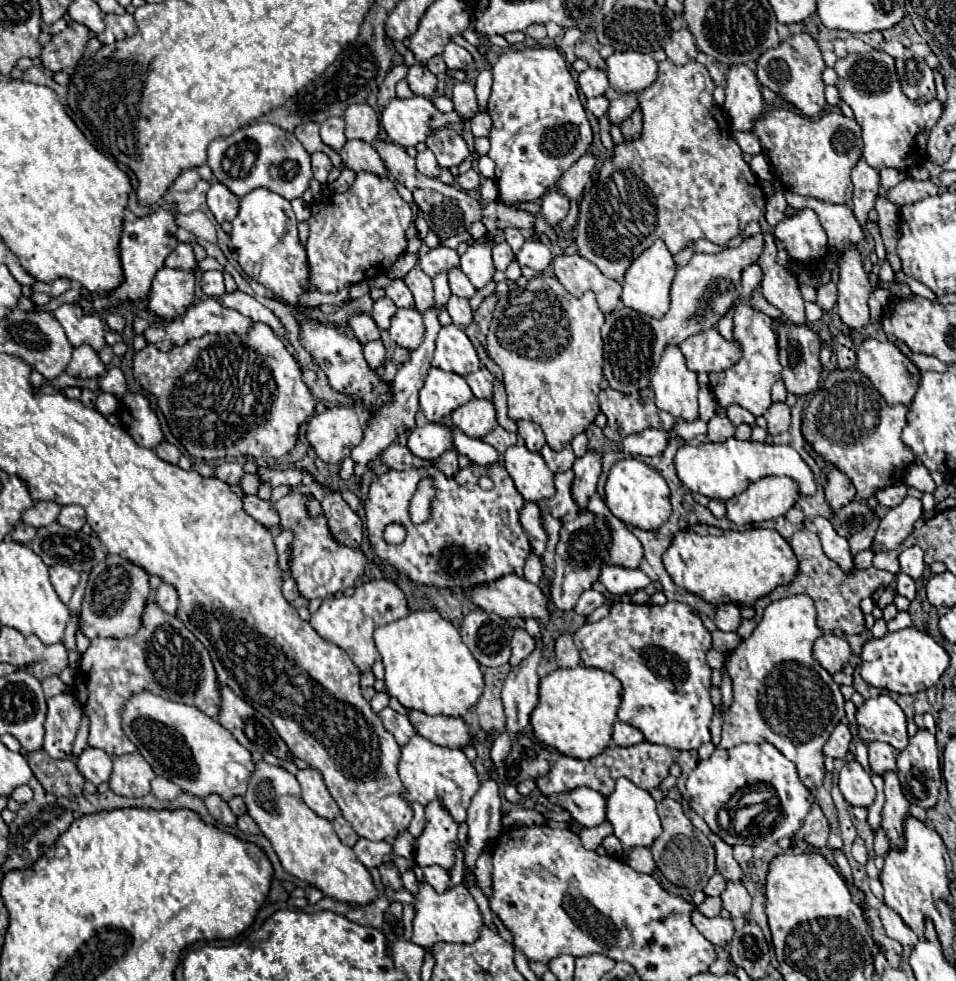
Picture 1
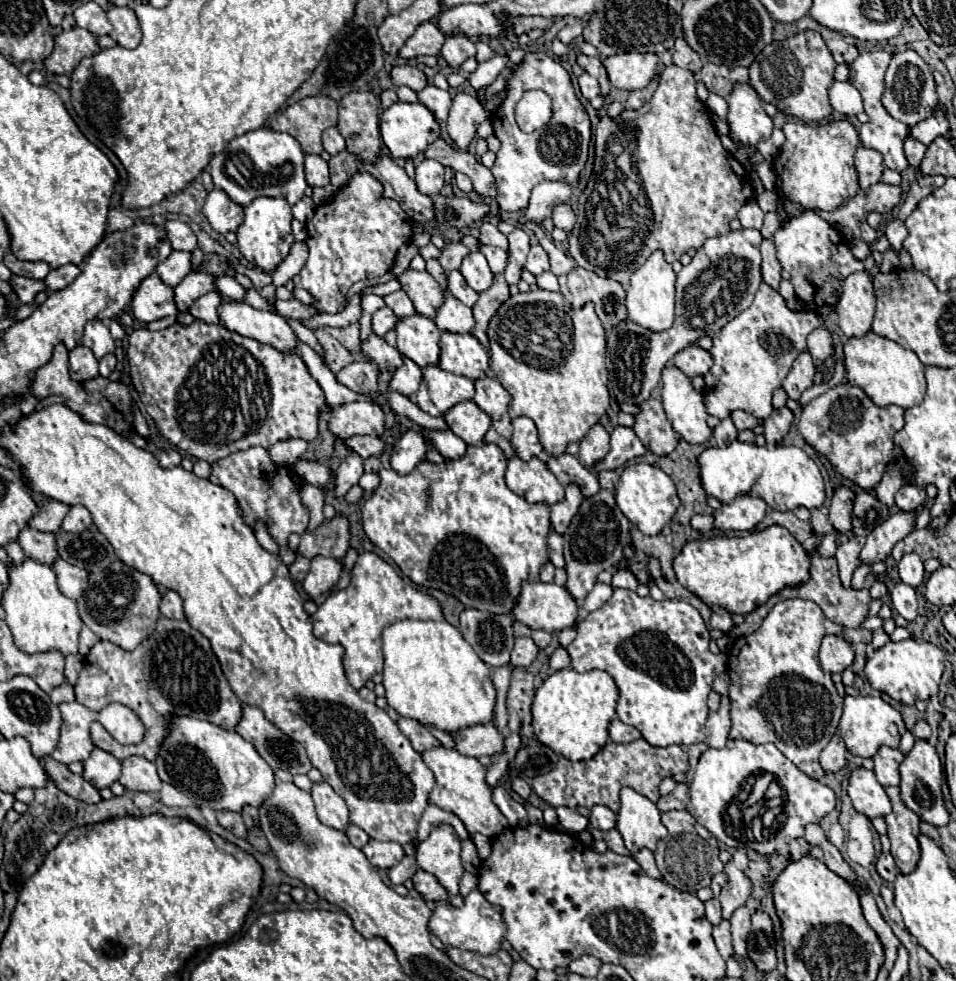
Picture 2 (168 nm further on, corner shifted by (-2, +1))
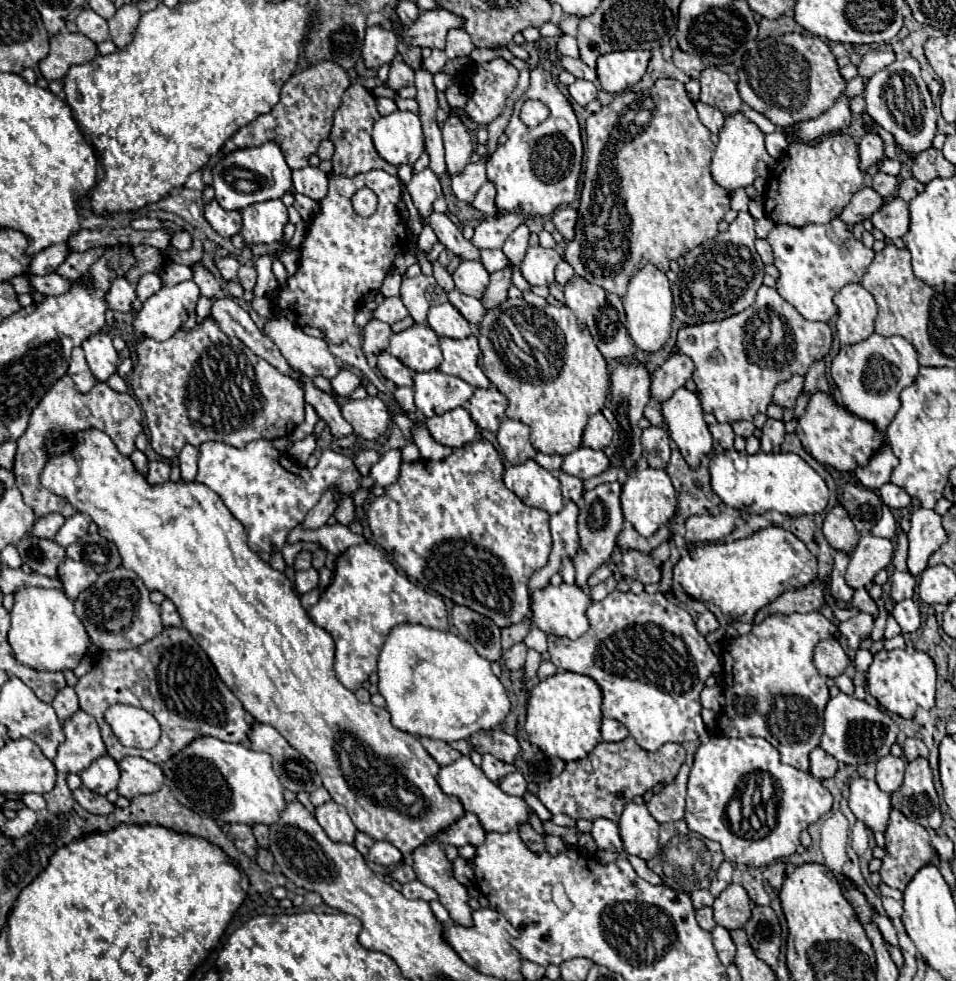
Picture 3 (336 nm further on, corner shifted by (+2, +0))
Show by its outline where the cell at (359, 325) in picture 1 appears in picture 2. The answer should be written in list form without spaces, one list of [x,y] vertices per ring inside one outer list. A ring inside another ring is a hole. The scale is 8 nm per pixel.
[[[371,334],[369,340],[361,344],[361,348],[363,348],[363,354],[369,356],[373,362],[377,362],[381,370],[393,372],[403,364],[403,358],[401,358],[399,350],[391,348],[383,338],[379,338],[375,334]]]

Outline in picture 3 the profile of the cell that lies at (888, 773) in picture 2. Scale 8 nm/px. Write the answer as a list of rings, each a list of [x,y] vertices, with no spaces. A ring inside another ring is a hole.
[[[885,755],[877,761],[877,785],[885,793],[893,793],[899,789],[905,773],[905,761],[895,755]]]

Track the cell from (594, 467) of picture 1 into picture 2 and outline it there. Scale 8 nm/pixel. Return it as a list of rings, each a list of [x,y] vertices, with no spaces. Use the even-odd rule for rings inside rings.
[[[595,424],[585,438],[579,442],[579,460],[585,468],[591,468],[593,464],[597,464],[599,460],[603,460],[609,452],[609,432],[601,426]]]

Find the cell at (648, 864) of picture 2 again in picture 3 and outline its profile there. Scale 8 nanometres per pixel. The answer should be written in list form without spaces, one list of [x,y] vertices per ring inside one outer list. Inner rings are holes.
[[[629,857],[629,863],[633,865],[635,873],[637,873],[641,879],[645,879],[645,881],[649,881],[649,883],[653,883],[653,885],[659,885],[659,883],[661,883],[661,877],[655,875],[641,857]]]

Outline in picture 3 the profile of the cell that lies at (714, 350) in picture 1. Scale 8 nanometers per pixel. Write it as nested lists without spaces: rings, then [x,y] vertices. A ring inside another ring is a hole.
[[[683,353],[671,355],[653,373],[653,379],[651,379],[651,395],[653,395],[653,399],[657,403],[661,403],[667,397],[671,397],[677,387],[683,387],[685,381],[693,377],[693,371],[695,371],[695,365],[687,355],[683,355]]]

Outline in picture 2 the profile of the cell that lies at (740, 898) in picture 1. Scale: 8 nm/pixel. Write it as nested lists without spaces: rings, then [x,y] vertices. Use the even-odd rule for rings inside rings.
[[[741,906],[735,910],[733,918],[731,918],[731,934],[733,934],[733,948],[735,954],[741,958],[749,958],[747,956],[747,936],[751,932],[751,912]]]

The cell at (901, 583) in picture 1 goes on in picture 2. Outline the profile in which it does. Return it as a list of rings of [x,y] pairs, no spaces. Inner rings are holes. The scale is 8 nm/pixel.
[[[899,582],[891,590],[891,604],[897,610],[899,616],[903,616],[907,622],[913,622],[917,616],[917,594],[911,586]]]

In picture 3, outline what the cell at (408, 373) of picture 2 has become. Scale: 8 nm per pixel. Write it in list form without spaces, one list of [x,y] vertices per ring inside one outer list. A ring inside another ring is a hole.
[[[395,387],[393,397],[397,399],[397,403],[401,405],[403,411],[415,411],[415,403],[413,403],[413,389],[411,389],[411,387]]]

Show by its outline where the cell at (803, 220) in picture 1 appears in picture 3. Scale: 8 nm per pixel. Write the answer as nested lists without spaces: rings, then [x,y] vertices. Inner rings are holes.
[[[841,219],[823,225],[775,225],[767,237],[775,253],[775,267],[779,269],[777,291],[809,321],[829,321],[837,309],[833,295],[851,281],[861,281],[873,261],[873,249],[867,249],[853,237]]]

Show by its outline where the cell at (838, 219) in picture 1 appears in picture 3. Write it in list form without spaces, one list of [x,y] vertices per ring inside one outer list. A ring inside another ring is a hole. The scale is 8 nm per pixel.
[[[737,111],[737,113],[729,115],[725,119],[723,129],[719,131],[719,143],[717,143],[717,151],[713,155],[713,165],[711,165],[713,179],[721,187],[725,187],[729,191],[735,191],[737,187],[751,185],[757,177],[767,177],[769,170],[777,165],[779,159],[769,157],[763,139],[765,139],[763,131],[755,123],[751,123],[743,115],[743,111]]]

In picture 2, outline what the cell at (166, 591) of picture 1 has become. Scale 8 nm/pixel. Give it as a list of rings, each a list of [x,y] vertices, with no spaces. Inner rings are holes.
[[[167,592],[163,596],[163,602],[161,602],[161,616],[165,618],[173,618],[173,620],[183,620],[185,614],[183,614],[183,600],[177,592]]]

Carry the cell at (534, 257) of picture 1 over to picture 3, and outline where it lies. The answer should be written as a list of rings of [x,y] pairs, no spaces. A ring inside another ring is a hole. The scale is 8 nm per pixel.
[[[529,247],[525,259],[521,263],[521,273],[529,285],[549,285],[553,283],[553,269],[561,261],[561,257],[553,249]]]

